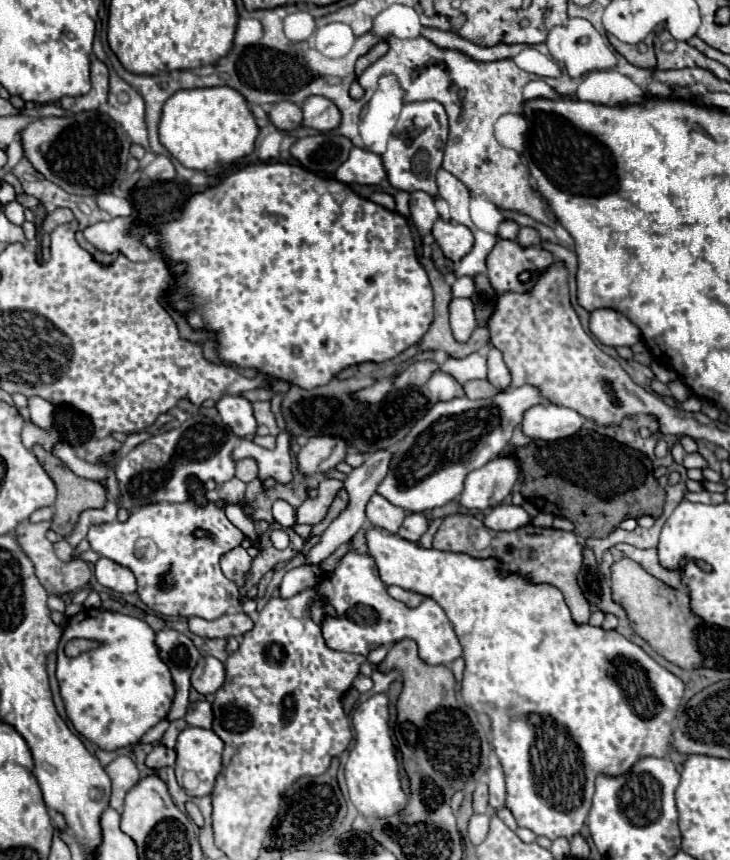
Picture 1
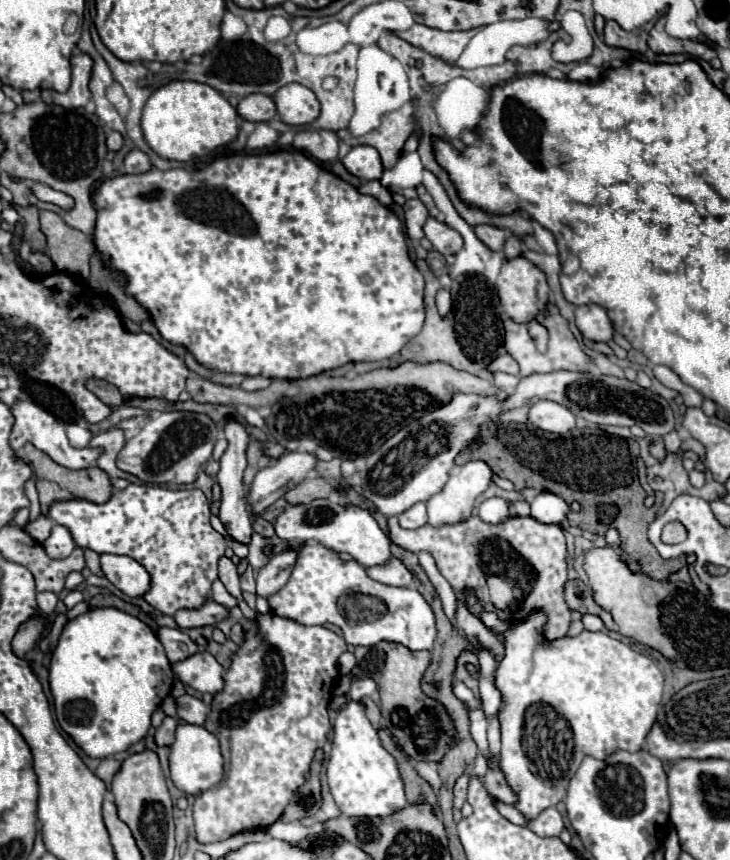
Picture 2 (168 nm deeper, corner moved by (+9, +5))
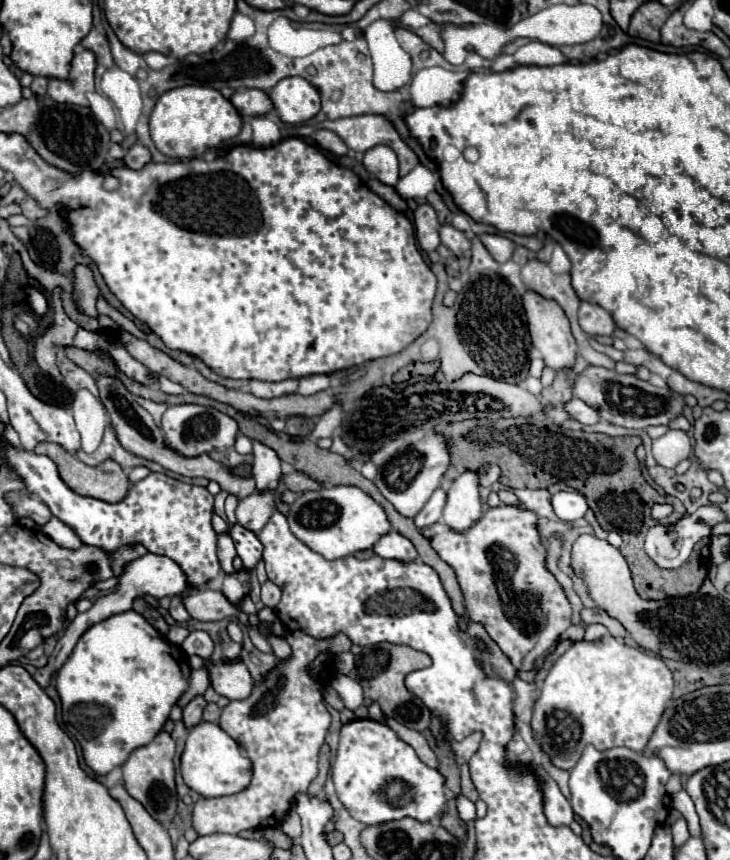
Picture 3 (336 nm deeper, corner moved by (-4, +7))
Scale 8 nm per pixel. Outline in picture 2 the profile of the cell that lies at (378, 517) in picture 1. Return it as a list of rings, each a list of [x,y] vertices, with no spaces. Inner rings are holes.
[[[472,515],[468,521],[458,525],[444,525],[432,527],[422,525],[418,529],[402,529],[396,517],[388,517],[390,537],[396,545],[420,553],[428,551],[438,571],[450,583],[452,591],[456,593],[456,623],[468,637],[474,649],[488,649],[496,661],[504,657],[504,643],[498,635],[488,629],[480,617],[470,613],[466,599],[462,597],[464,591],[474,591],[476,599],[482,603],[484,611],[494,611],[500,621],[524,621],[530,611],[542,611],[548,615],[544,625],[544,639],[554,641],[566,635],[570,627],[572,611],[566,609],[564,601],[564,583],[566,583],[566,539],[564,531],[558,525],[546,525],[536,521],[534,517],[510,517],[504,523],[492,525],[484,523],[478,515]],[[488,577],[500,577],[510,581],[514,589],[514,601],[508,609],[496,609],[488,597]]]

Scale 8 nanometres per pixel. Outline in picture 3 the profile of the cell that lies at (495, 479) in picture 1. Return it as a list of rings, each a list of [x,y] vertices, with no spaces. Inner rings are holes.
[[[463,471],[447,491],[447,503],[443,509],[443,521],[455,531],[469,529],[475,521],[481,519],[481,495],[479,495],[479,479],[483,471]]]

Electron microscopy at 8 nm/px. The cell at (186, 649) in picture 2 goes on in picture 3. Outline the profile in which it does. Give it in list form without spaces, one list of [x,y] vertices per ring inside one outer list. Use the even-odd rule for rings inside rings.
[[[191,631],[181,643],[181,647],[187,655],[199,655],[205,661],[211,659],[213,653],[213,641],[205,631]]]

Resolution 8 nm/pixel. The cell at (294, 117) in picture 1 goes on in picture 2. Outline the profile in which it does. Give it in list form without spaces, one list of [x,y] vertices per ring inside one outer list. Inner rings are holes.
[[[252,93],[248,97],[242,97],[238,101],[236,107],[238,115],[248,119],[248,121],[270,121],[276,117],[276,109],[274,109],[274,101],[268,95],[262,93]]]

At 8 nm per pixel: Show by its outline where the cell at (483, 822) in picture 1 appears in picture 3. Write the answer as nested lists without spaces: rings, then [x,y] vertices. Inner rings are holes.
[[[463,795],[457,797],[457,811],[459,811],[459,817],[461,817],[465,823],[469,823],[469,821],[475,819],[475,805],[473,805],[469,799],[465,799]]]

